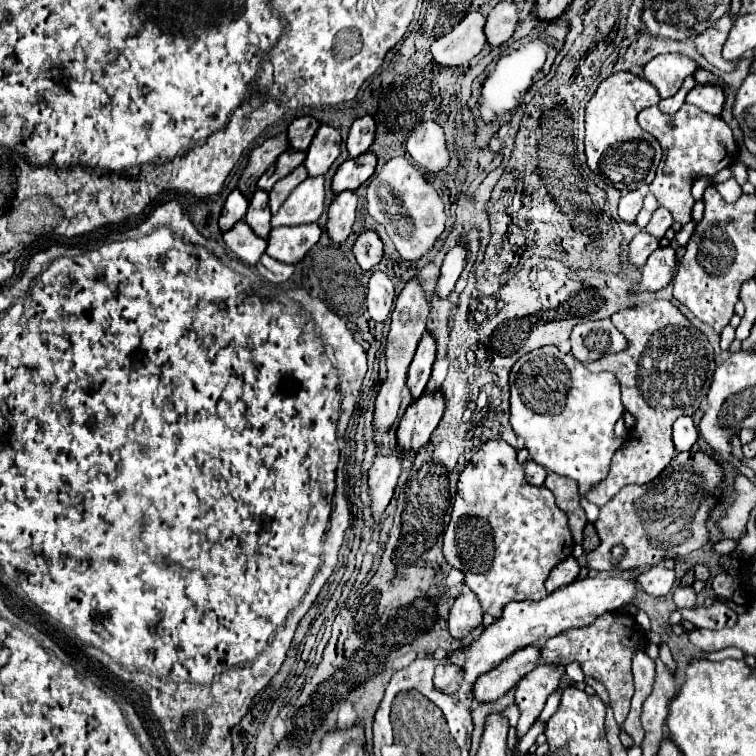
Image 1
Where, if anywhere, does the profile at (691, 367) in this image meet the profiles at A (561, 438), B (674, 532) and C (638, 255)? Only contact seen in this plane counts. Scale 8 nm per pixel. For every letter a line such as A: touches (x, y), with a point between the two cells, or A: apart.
A: touches (616, 380)
B: touches (639, 484)
C: apart

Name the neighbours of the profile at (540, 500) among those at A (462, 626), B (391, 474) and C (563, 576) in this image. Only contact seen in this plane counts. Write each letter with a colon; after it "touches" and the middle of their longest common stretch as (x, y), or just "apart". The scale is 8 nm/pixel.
A: touches (478, 600)
B: apart
C: touches (551, 570)

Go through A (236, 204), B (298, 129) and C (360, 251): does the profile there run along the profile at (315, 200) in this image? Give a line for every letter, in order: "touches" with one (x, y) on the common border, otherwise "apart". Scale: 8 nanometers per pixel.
A: apart
B: apart
C: apart

